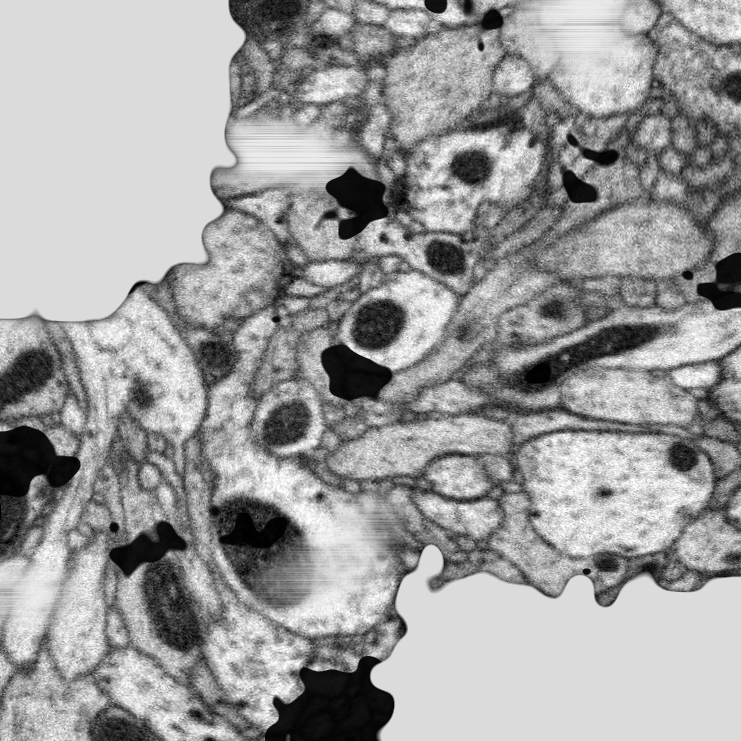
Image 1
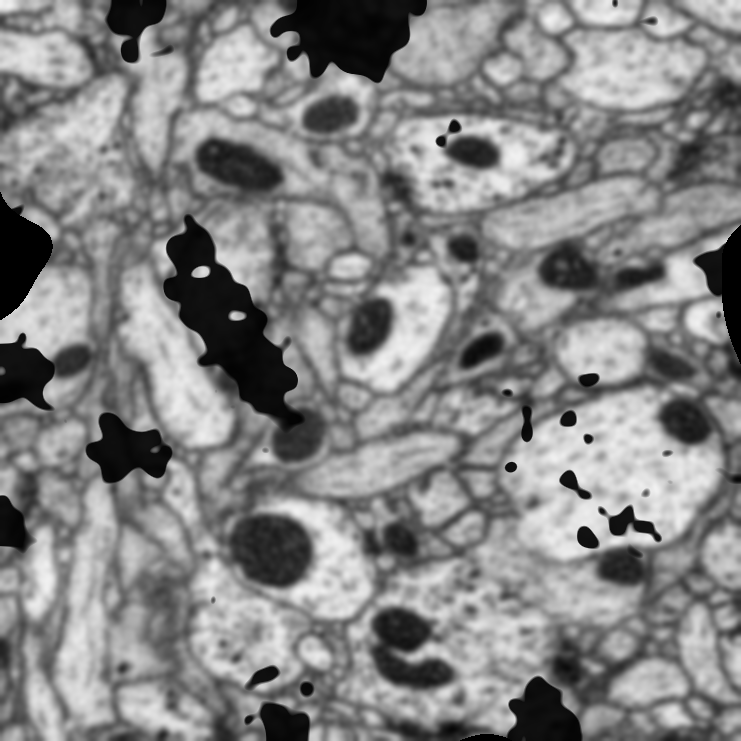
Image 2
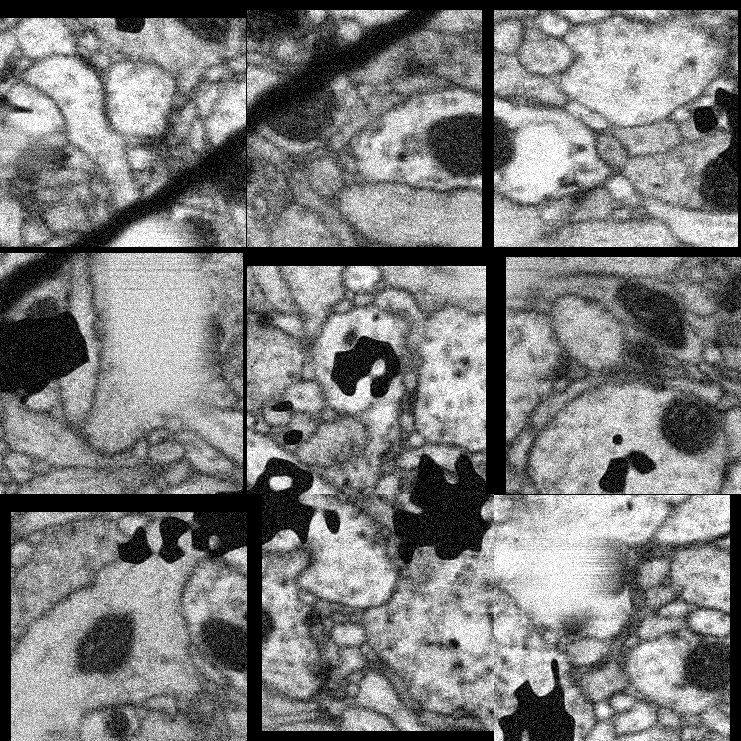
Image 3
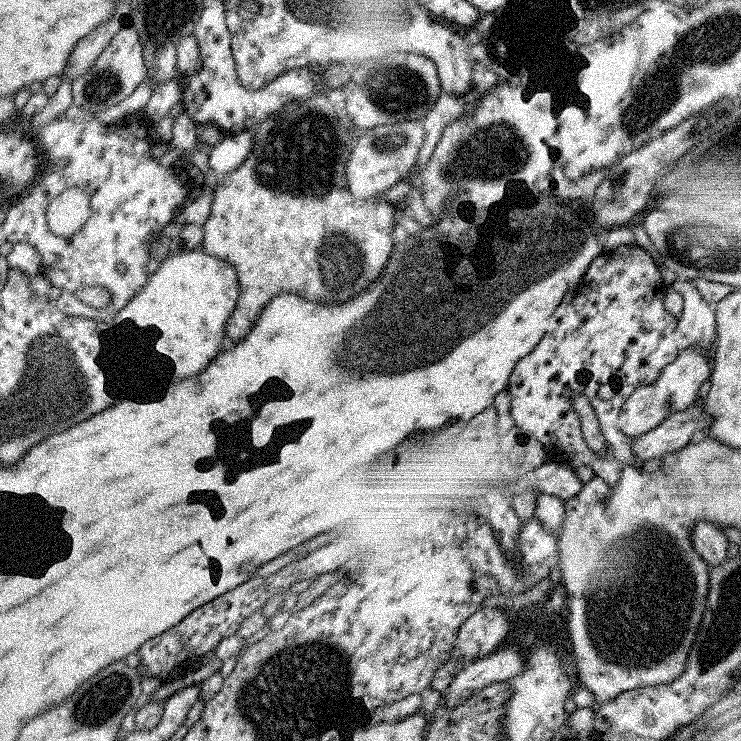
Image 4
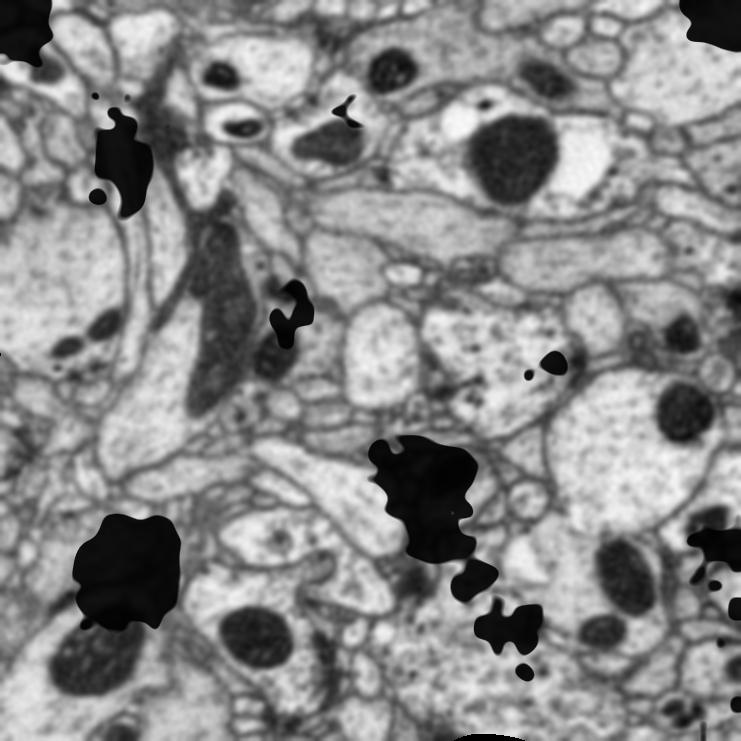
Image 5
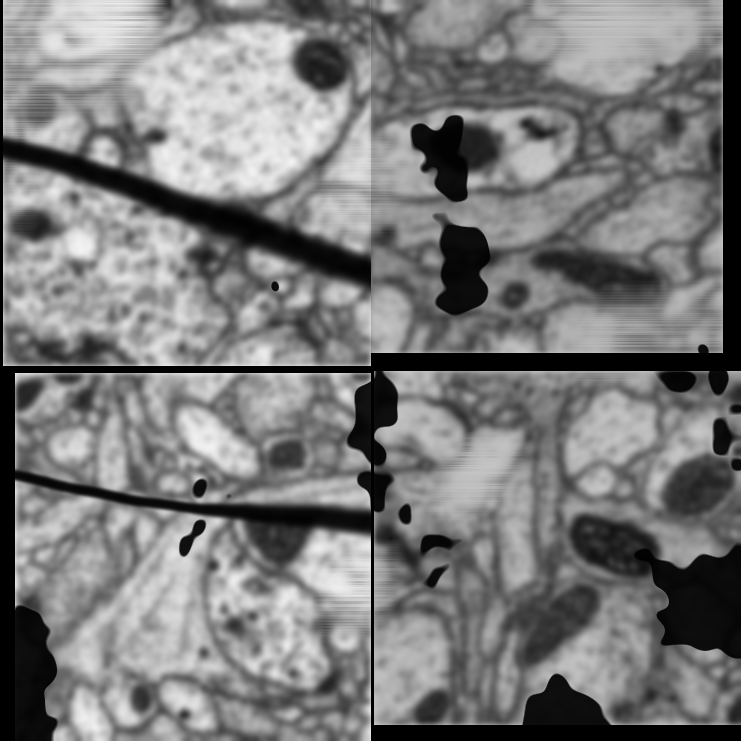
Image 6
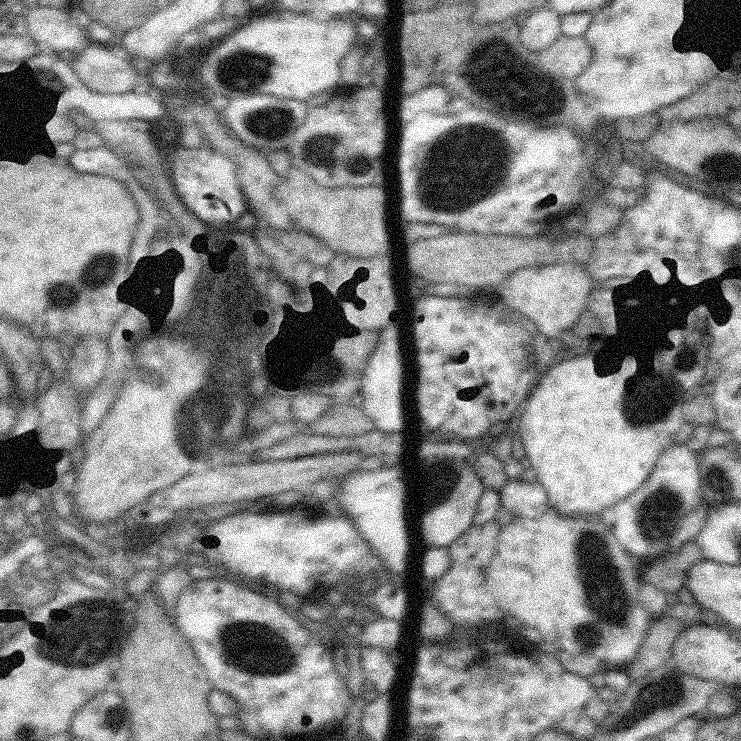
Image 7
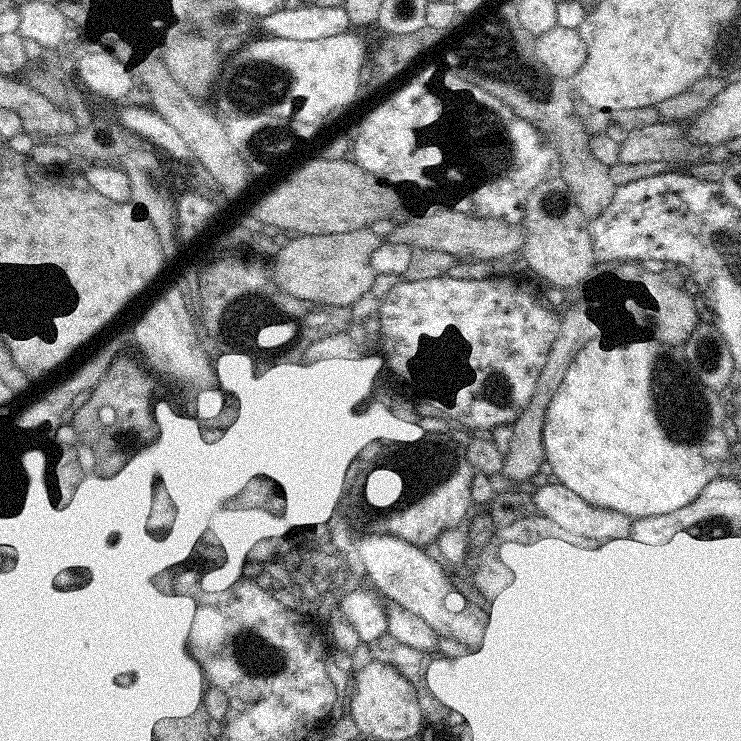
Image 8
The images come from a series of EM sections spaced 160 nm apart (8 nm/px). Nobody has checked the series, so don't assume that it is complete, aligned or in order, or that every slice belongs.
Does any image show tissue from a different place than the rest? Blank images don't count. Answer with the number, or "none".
4

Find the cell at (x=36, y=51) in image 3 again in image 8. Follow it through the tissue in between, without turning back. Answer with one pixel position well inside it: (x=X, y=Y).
(x=41, y=21)

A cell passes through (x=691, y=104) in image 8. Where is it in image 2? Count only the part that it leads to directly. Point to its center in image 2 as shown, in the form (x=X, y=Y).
(x=614, y=156)

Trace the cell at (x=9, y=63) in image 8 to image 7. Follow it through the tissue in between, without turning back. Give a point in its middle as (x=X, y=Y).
(x=5, y=48)

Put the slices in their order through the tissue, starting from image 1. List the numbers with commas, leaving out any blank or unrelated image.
1, 2, 6, 3, 5, 7, 8

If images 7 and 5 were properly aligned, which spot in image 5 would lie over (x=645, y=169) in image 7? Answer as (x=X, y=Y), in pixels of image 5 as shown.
(x=682, y=175)

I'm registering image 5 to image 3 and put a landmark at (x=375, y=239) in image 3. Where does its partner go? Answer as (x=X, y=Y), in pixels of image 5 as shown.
(x=412, y=248)

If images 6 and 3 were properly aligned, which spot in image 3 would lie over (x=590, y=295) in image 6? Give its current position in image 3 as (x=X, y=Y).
(x=606, y=309)

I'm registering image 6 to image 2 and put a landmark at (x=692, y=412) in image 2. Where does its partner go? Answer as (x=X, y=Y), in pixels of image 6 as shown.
(x=327, y=61)

